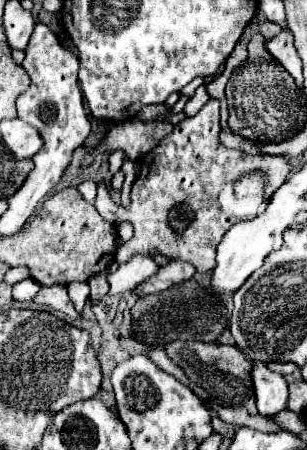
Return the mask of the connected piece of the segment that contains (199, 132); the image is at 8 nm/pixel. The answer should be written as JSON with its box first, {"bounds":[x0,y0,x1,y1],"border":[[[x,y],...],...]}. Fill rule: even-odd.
{"bounds":[95,100,289,272],"border":[[[209,100],[193,118],[185,118],[175,126],[175,130],[163,138],[139,164],[139,176],[131,188],[131,206],[123,208],[113,202],[110,192],[106,191],[103,182],[97,182],[97,198],[95,208],[107,222],[131,222],[135,226],[133,238],[115,254],[115,262],[125,264],[137,252],[153,256],[157,250],[163,256],[175,256],[195,266],[197,272],[211,272],[215,266],[215,250],[221,242],[223,234],[239,220],[251,220],[261,210],[265,210],[265,198],[283,184],[289,164],[283,156],[251,156],[239,150],[229,150],[219,142],[219,100]],[[177,206],[183,206],[187,212],[187,228],[183,232],[175,232],[169,224],[169,212]]]}

